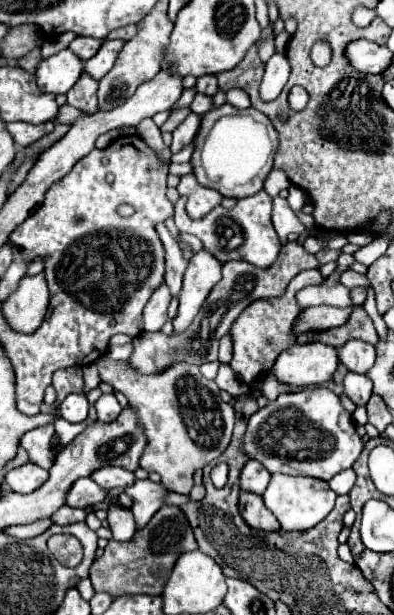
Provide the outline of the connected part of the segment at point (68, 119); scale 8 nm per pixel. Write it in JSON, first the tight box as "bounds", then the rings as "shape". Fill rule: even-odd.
{"bounds":[54,103,84,125],"shape":[[[68,103],[66,105],[62,105],[60,109],[58,109],[58,115],[54,117],[58,123],[64,123],[64,125],[70,125],[70,123],[76,123],[76,117],[82,117],[84,113],[80,113],[80,111],[76,111],[74,107],[68,107]]]}

